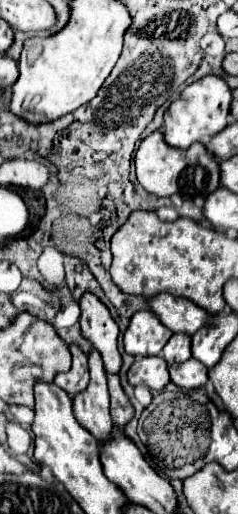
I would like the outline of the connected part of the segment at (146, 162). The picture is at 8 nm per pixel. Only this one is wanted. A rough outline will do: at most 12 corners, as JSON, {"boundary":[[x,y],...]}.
{"boundary":[[160,131],[134,163],[150,195],[200,201],[220,187],[202,143],[172,149]]}

